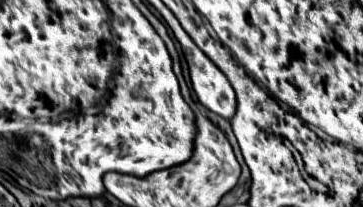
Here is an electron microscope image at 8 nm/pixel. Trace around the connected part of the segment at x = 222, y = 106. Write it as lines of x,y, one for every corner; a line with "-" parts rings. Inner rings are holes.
168,22
176,40
182,46
184,58
188,60
192,88
196,92
198,102
208,108
210,112
232,120
236,114
236,94
230,86
228,78
222,74
222,70
192,42
192,38
182,30
182,26
176,26
174,22

